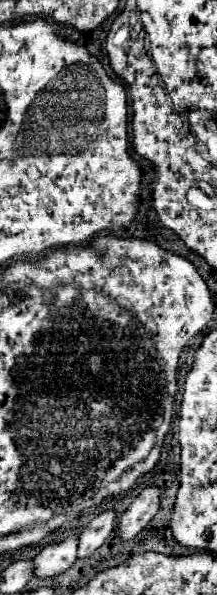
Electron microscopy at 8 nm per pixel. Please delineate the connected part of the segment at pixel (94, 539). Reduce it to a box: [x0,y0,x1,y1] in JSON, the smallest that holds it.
[77,509,117,557]

